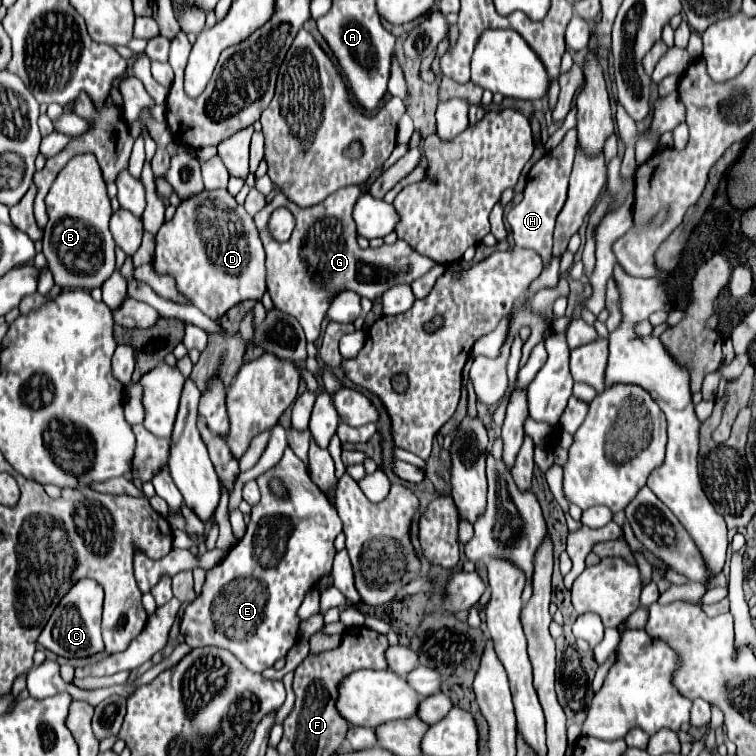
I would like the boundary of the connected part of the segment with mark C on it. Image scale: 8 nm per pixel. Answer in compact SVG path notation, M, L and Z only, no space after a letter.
M81 580L63 596L37 642L61 658L89 658L105 652L101 640L101 614L103 588L95 580Z

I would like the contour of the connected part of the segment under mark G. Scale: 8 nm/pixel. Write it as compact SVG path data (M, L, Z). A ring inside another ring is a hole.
M357 185L343 187L311 208L301 208L289 202L283 194L277 194L255 216L255 224L261 232L259 236L267 252L267 292L271 290L275 308L299 320L307 342L315 342L319 338L327 308L339 292L355 290L357 294L375 300L391 286L411 284L437 266L431 258L417 254L405 240L397 240L393 246L383 244L381 248L361 250L357 244L357 228L353 220L355 200L359 200ZM275 208L287 208L295 216L295 232L287 242L277 242L267 236L267 220Z

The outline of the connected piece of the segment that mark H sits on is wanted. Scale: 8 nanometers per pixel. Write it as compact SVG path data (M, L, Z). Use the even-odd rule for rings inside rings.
M569 130L557 148L553 148L537 164L533 164L533 168L527 174L523 200L517 206L513 206L511 212L507 214L507 222L511 226L515 244L519 248L531 248L539 252L539 256L543 258L543 264L549 264L553 256L551 248L553 248L555 218L561 212L567 198L567 182L569 182L569 174L575 160L575 150L577 150L577 130Z

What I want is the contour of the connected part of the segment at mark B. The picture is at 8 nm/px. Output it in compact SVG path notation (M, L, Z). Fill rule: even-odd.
M73 156L51 184L45 204L49 222L43 236L43 254L55 282L65 288L99 288L115 272L115 242L109 232L113 212L107 186L95 156Z

